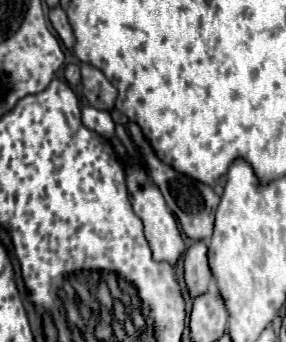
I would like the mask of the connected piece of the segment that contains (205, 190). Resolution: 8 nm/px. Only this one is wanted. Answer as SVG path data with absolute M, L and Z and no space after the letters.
M146 145L140 147L142 149L142 157L150 169L150 177L152 181L156 183L156 187L160 189L160 193L164 195L164 201L166 205L170 207L170 211L174 213L174 217L178 219L182 231L192 239L192 241L202 241L202 239L208 239L212 235L212 227L214 227L214 211L220 203L220 197L214 193L212 187L200 183L200 181L194 181L186 175L180 175L176 173L172 167L164 165L152 151L146 149Z

